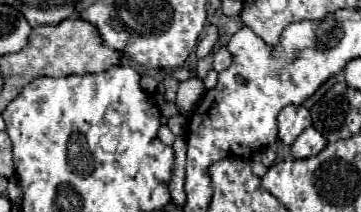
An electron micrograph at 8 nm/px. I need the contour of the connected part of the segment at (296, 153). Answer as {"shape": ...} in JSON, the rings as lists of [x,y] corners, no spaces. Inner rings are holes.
{"shape":[[[308,127],[294,141],[294,145],[292,145],[292,157],[294,159],[306,159],[306,157],[318,155],[324,147],[326,147],[326,139],[314,127]]]}

